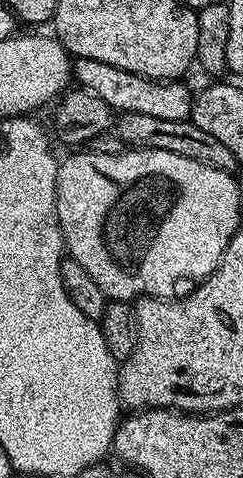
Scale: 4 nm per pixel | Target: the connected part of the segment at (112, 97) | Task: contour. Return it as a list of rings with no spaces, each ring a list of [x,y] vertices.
[[[78,58],[74,61],[73,80],[82,91],[97,94],[101,102],[105,102],[119,114],[124,112],[150,114],[152,118],[170,120],[185,120],[191,114],[193,92],[190,92],[179,80],[150,80],[129,70],[109,66],[105,62],[96,62],[94,58]]]

